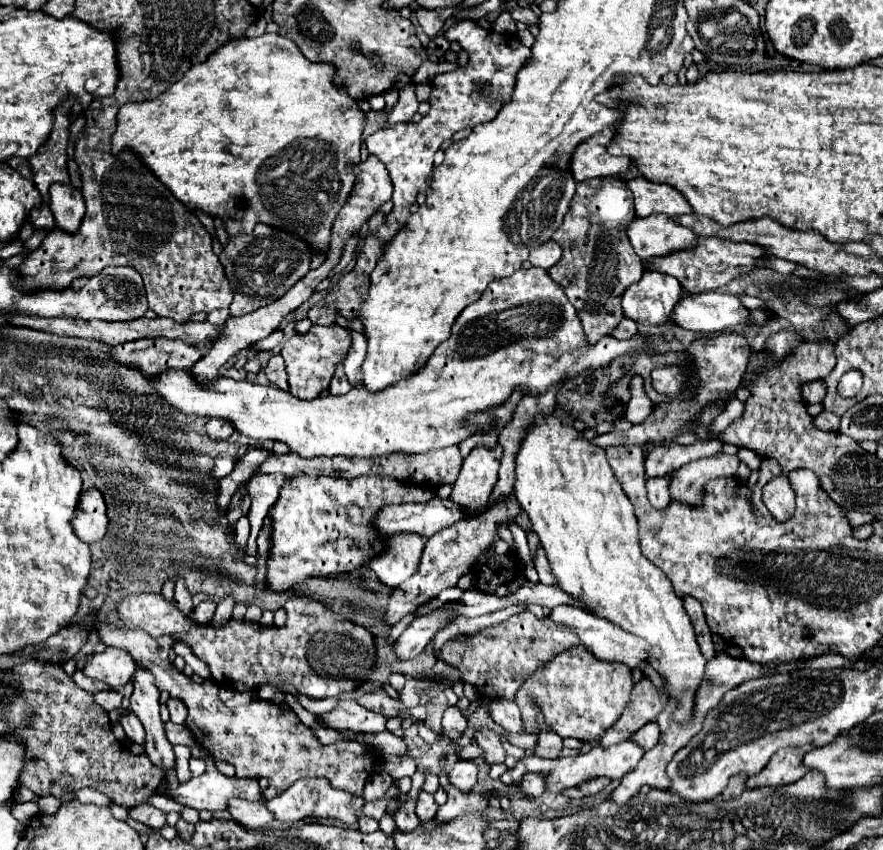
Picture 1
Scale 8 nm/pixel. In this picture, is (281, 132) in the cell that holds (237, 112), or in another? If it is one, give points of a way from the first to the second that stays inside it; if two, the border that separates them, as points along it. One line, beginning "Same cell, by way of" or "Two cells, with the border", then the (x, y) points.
Same cell, by way of (259, 120)

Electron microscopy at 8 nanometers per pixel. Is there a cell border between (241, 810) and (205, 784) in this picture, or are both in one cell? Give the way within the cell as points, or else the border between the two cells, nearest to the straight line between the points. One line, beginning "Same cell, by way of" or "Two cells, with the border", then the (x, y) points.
Two cells, with the border (229, 810), (229, 802), (231, 800), (237, 800), (237, 798), (242, 798), (243, 800), (248, 800), (255, 804), (265, 804)

